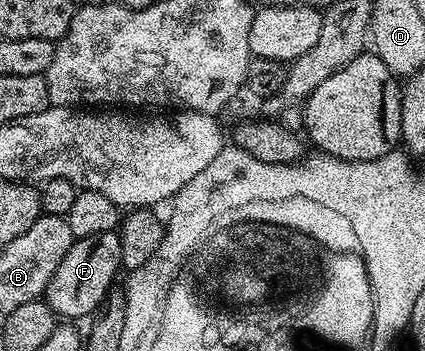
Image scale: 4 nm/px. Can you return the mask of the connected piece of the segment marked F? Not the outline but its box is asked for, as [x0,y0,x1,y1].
[45,231,121,317]

